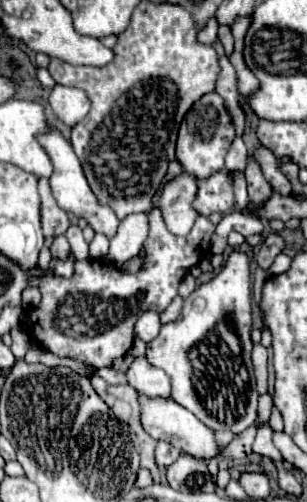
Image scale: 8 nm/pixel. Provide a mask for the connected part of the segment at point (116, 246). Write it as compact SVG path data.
M134 213L130 217L122 219L116 235L110 241L110 251L104 261L114 267L122 267L128 259L132 259L140 253L146 235L148 235L146 213Z

